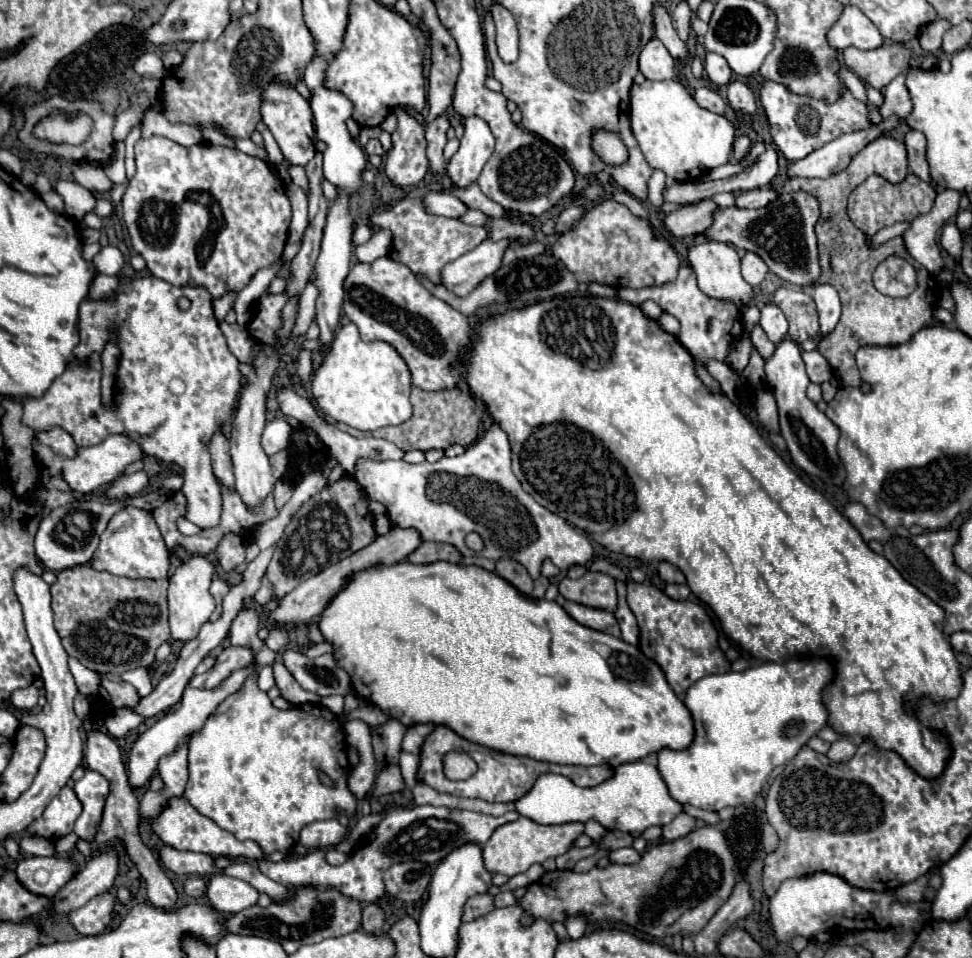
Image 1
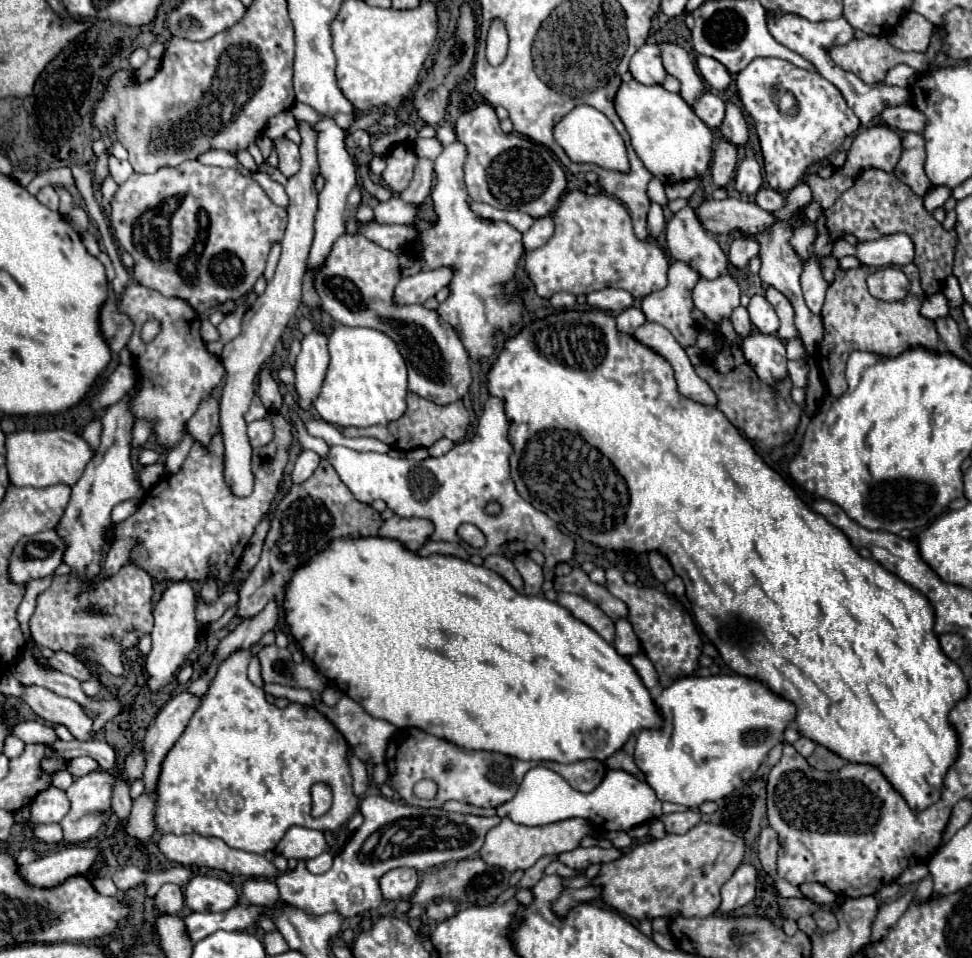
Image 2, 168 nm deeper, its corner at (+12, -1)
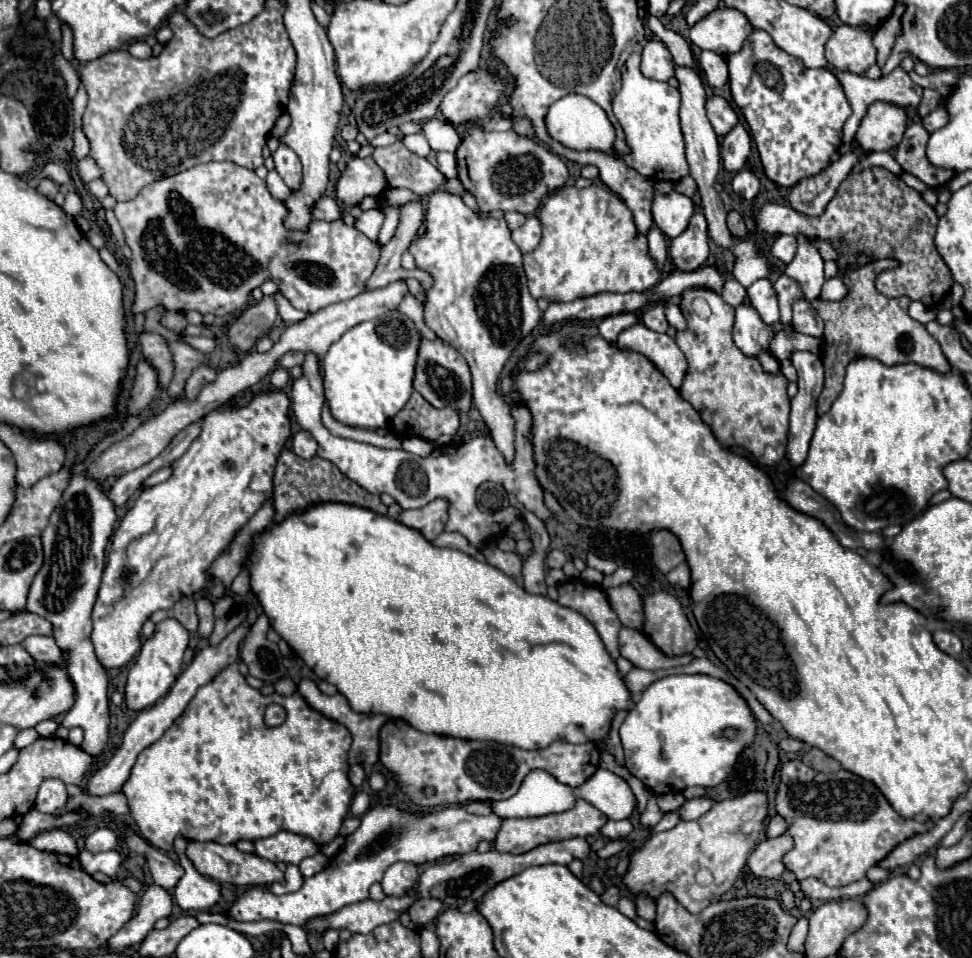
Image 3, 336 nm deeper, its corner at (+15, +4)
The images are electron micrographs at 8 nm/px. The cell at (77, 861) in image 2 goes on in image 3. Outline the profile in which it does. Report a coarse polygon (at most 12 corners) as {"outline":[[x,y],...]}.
{"outline":[[96,829],[84,847],[92,853],[114,849],[118,837],[110,829]]}

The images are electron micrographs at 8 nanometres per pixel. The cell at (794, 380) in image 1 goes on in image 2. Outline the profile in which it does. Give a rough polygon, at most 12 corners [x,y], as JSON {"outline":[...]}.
{"outline":[[751,332],[741,348],[763,382],[787,376],[785,344]]}

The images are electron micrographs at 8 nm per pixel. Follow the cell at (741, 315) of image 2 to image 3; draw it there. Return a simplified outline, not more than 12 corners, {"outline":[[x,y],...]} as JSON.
{"outline":[[726,275],[722,299],[732,307],[746,301],[746,289]]}

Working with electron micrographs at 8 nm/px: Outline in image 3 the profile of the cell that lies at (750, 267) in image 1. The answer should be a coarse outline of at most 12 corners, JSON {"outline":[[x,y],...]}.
{"outline":[[736,211],[728,213],[728,229],[734,237],[752,237]]}

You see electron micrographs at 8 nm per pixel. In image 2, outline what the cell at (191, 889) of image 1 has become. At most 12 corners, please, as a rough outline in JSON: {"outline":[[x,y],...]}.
{"outline":[[163,884],[153,898],[159,914],[177,916],[183,892],[177,884]]}

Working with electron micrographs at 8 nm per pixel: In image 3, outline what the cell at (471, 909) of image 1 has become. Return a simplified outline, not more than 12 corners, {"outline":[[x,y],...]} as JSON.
{"outline":[[420,899],[408,911],[424,927],[442,911],[438,899]]}

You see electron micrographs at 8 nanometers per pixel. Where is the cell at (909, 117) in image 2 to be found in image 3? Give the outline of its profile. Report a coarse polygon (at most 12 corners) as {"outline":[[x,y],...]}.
{"outline":[[944,107],[934,109],[924,119],[914,115],[916,123],[924,123],[928,133],[948,123]]}

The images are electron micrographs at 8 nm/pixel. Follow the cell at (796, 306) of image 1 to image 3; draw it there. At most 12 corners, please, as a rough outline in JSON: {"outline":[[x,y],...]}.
{"outline":[[780,275],[774,291],[780,323],[788,327],[792,303],[802,297],[796,281]]}

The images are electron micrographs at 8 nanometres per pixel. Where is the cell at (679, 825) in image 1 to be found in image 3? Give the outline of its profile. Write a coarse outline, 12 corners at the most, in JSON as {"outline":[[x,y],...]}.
{"outline":[[710,797],[686,801],[676,813],[682,821],[702,817],[710,807]]}

